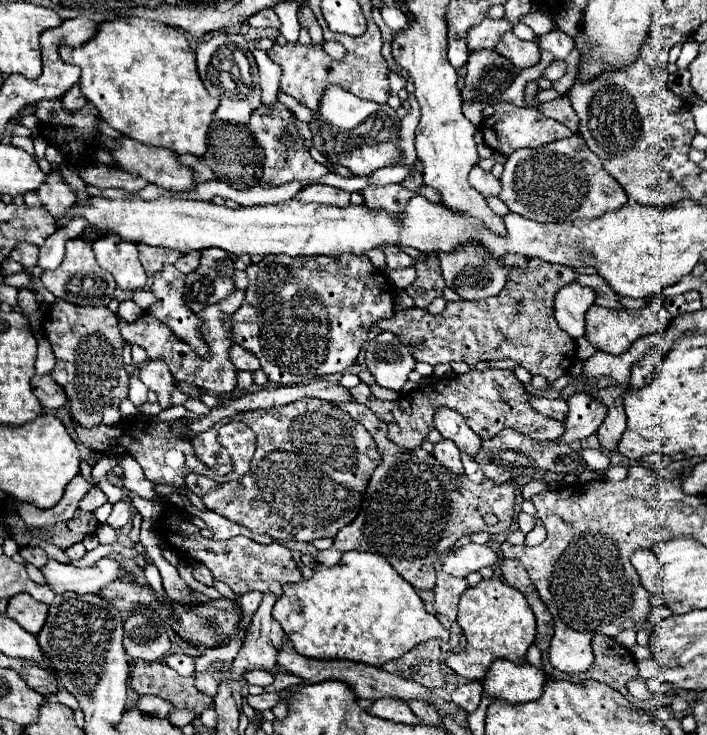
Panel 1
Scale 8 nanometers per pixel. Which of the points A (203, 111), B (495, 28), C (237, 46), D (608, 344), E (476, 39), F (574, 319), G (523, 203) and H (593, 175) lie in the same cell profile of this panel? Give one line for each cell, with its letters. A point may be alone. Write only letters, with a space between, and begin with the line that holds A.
A
B E
C
D
F
G H

